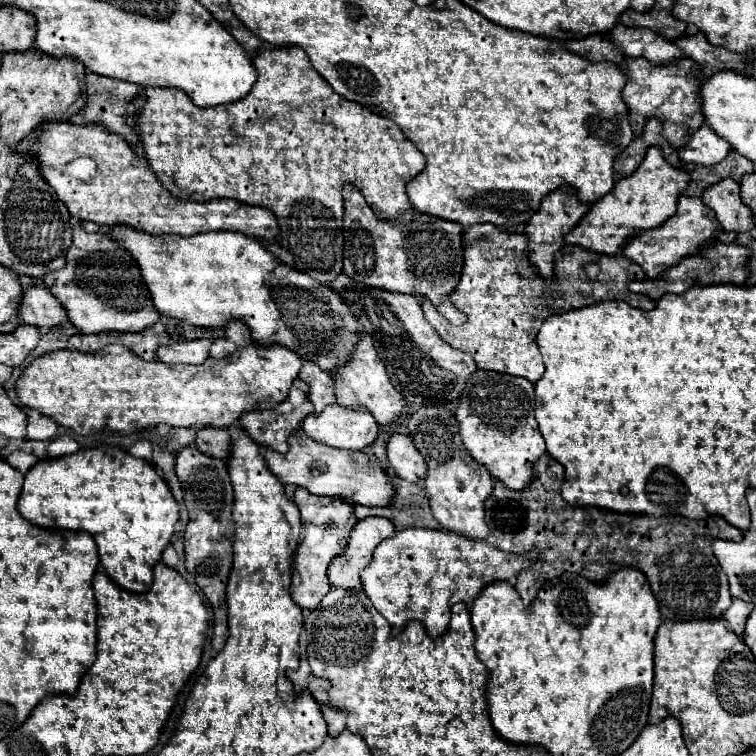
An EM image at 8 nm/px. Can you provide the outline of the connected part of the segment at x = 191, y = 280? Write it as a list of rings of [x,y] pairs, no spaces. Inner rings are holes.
[[[107,228],[107,232],[131,252],[133,260],[141,268],[145,286],[149,288],[153,306],[161,316],[187,320],[189,324],[203,328],[221,328],[231,318],[243,320],[253,340],[259,344],[281,344],[301,354],[305,360],[317,362],[323,370],[331,372],[337,364],[345,362],[357,342],[359,324],[349,312],[343,300],[325,284],[311,276],[293,270],[273,256],[257,240],[237,232],[209,232],[197,236],[149,236],[147,232],[133,232],[133,228]]]

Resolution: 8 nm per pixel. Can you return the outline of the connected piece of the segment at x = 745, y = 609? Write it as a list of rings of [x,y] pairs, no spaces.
[[[733,598],[733,604],[729,606],[729,610],[723,614],[723,618],[729,622],[729,628],[737,634],[743,636],[743,628],[745,628],[745,620],[747,616],[753,612],[755,604],[751,602],[741,602],[737,598]]]

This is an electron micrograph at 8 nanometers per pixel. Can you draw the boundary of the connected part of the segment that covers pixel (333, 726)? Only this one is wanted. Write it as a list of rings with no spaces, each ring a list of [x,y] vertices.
[[[321,702],[321,710],[325,716],[325,722],[329,726],[329,736],[339,736],[345,730],[345,718],[347,712],[345,710],[335,710],[329,706],[329,702]]]

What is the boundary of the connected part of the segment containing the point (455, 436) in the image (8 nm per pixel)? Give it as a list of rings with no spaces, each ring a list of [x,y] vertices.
[[[425,406],[409,416],[407,430],[415,440],[419,454],[427,462],[427,476],[423,482],[433,516],[447,530],[459,532],[467,538],[485,540],[489,536],[489,528],[485,524],[483,504],[493,490],[493,476],[489,476],[477,460],[469,458],[469,452],[465,452],[455,416],[447,406]]]

